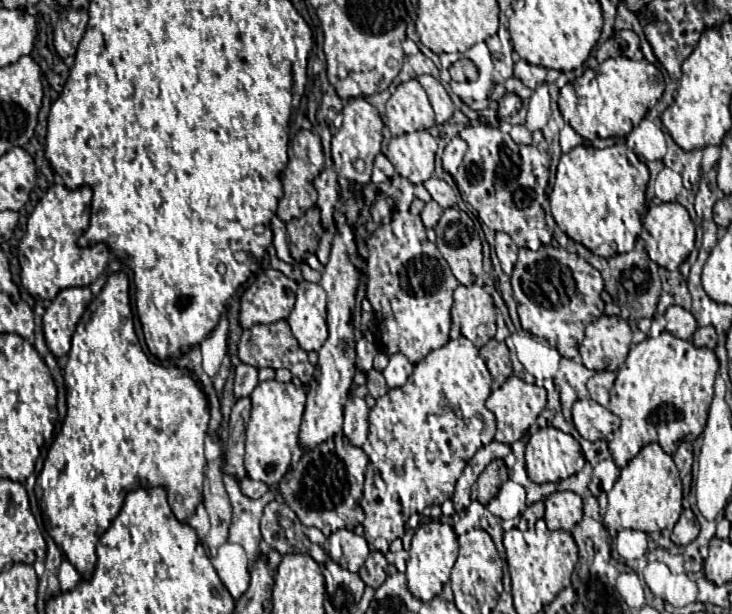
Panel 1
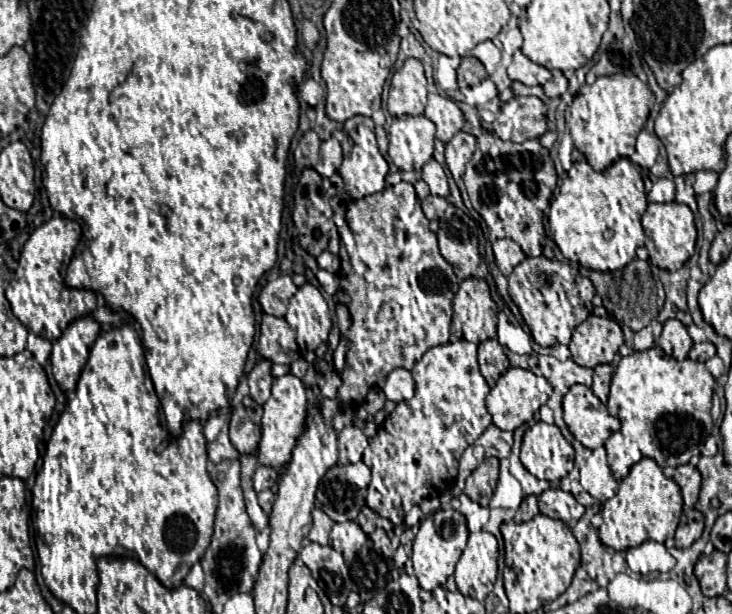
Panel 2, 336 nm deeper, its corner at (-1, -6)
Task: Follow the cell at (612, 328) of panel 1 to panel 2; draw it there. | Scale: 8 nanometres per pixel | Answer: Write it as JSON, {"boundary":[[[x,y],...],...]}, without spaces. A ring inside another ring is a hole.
{"boundary":[[[590,315],[580,327],[576,327],[568,347],[578,365],[596,367],[600,363],[612,363],[622,343],[624,335],[614,319]]]}

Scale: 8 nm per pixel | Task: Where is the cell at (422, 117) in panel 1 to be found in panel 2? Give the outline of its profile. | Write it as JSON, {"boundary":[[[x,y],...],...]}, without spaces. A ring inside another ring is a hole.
{"boundary":[[[406,59],[390,79],[388,111],[394,117],[422,115],[426,107],[426,77],[418,59]]]}

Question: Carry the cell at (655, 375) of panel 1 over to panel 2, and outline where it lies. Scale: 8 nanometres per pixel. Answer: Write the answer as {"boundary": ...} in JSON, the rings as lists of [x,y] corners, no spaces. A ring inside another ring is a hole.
{"boundary":[[[652,347],[646,351],[634,351],[628,357],[622,357],[622,361],[616,367],[616,373],[612,377],[612,387],[608,395],[608,411],[618,411],[618,419],[622,423],[620,431],[614,433],[606,441],[608,451],[608,465],[612,469],[612,475],[616,481],[622,481],[630,467],[636,465],[642,457],[650,457],[658,463],[658,467],[680,467],[690,463],[692,457],[700,455],[702,443],[708,439],[712,431],[712,393],[714,393],[714,377],[708,373],[704,363],[700,361],[676,361],[660,347]]]}

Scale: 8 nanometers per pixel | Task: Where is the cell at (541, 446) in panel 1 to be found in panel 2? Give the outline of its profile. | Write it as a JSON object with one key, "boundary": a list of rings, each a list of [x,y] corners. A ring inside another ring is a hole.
{"boundary":[[[536,421],[524,433],[520,461],[534,477],[560,481],[574,467],[574,449],[556,425]]]}

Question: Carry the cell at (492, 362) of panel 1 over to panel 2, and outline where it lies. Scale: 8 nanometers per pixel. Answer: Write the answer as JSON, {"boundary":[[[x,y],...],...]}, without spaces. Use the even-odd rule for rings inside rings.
{"boundary":[[[486,339],[484,343],[478,345],[478,363],[490,387],[494,387],[498,377],[510,369],[508,357],[504,355],[504,349],[496,339]]]}

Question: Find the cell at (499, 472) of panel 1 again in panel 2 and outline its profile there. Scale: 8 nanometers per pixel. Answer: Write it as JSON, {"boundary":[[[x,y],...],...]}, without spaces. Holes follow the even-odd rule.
{"boundary":[[[488,457],[466,479],[464,493],[478,501],[482,507],[488,507],[496,483],[498,483],[498,459]]]}

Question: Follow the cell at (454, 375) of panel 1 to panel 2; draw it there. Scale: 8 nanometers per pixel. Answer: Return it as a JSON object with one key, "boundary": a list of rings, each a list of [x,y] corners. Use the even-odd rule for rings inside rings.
{"boundary":[[[462,339],[428,349],[414,365],[412,377],[416,395],[396,405],[362,457],[372,471],[366,503],[394,525],[404,521],[404,513],[412,505],[426,497],[440,497],[454,487],[460,455],[492,423],[484,405],[490,387],[478,369],[474,343]]]}

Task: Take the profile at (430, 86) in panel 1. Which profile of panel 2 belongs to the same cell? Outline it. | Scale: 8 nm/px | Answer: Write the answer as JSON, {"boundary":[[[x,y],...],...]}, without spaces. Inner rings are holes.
{"boundary":[[[438,93],[428,95],[424,115],[436,125],[436,137],[444,143],[448,143],[464,127],[464,115],[458,105]]]}

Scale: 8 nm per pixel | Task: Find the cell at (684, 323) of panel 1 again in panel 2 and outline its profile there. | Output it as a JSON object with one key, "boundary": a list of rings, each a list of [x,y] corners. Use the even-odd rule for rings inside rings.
{"boundary":[[[668,319],[668,323],[664,323],[664,331],[660,335],[660,347],[678,361],[684,361],[688,357],[692,339],[686,327],[678,319]]]}

